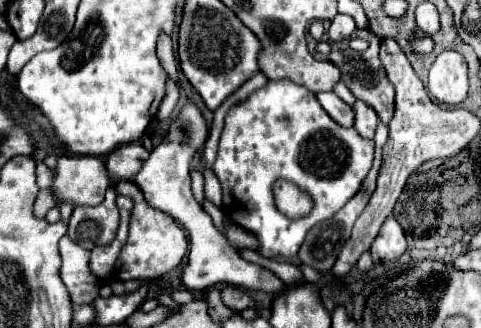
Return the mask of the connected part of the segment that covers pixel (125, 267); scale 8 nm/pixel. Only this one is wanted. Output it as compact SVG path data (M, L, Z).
M121 181L117 185L117 193L131 197L135 208L132 210L131 219L129 219L127 243L123 245L120 257L115 264L115 279L131 281L151 278L150 273L164 275L179 266L187 253L187 237L185 237L183 227L179 227L169 214L147 205L147 201L143 199L143 193L129 181Z

